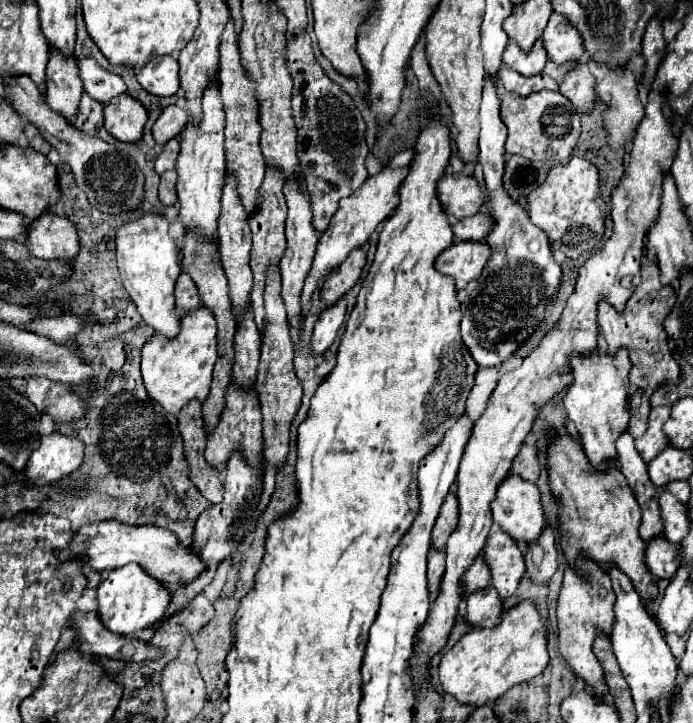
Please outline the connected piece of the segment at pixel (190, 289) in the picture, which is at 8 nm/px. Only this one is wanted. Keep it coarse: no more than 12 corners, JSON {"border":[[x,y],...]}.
{"border":[[187,274],[177,280],[175,300],[181,314],[201,304],[197,286]]}

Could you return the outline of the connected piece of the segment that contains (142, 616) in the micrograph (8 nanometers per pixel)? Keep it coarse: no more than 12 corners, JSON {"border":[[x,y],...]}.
{"border":[[141,566],[97,588],[101,622],[133,636],[159,626],[171,592]]}

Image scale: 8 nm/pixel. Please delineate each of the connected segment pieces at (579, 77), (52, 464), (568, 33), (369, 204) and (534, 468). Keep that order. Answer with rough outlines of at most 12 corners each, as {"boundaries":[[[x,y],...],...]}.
{"boundaries":[[[575,64],[559,90],[577,112],[599,102],[587,64]],[[41,436],[25,466],[25,484],[43,486],[83,464],[83,442]],[[557,12],[551,14],[543,44],[555,64],[575,64],[583,38]],[[385,166],[339,212],[317,244],[303,306],[319,280],[397,208],[409,166]],[[525,444],[511,466],[527,482],[537,482],[537,446]]]}

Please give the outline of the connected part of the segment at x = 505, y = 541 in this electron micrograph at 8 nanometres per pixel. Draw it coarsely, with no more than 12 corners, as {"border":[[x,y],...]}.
{"border":[[503,530],[491,532],[485,560],[501,598],[525,576],[521,548]]}

